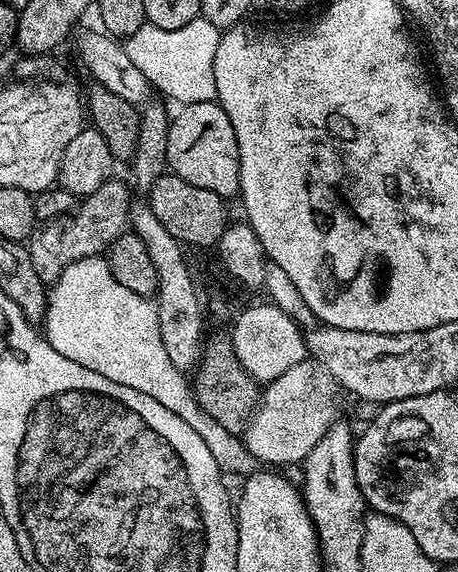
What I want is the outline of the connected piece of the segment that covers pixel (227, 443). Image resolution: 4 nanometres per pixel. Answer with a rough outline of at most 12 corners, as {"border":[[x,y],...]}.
{"border":[[105,257],[49,287],[44,337],[176,412],[223,475],[259,469],[164,352],[157,305]]}

